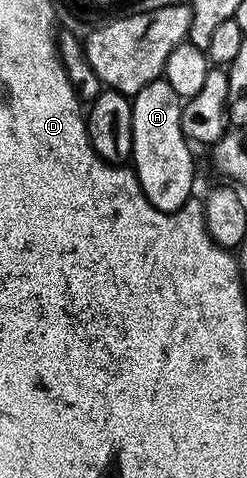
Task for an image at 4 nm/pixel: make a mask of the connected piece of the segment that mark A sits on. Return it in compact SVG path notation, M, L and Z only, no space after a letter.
M164 79L151 80L131 99L134 146L132 169L143 193L155 209L178 212L193 197L194 156L181 128L183 99Z

